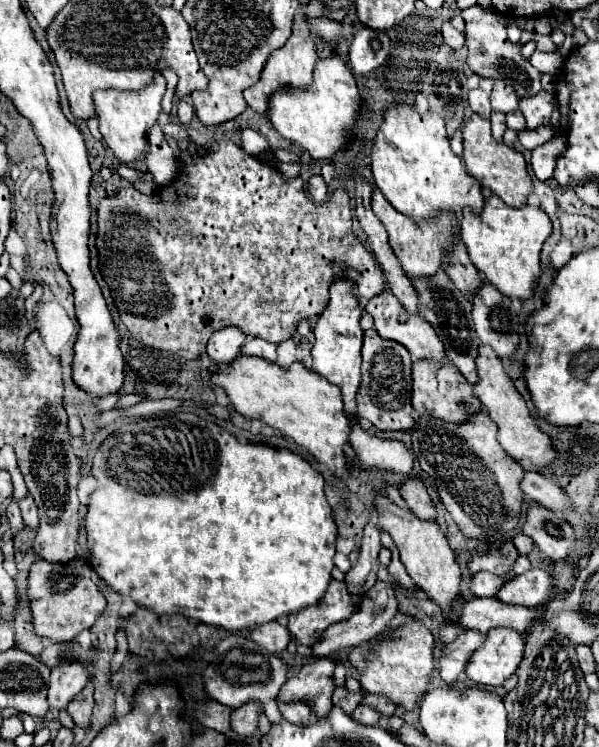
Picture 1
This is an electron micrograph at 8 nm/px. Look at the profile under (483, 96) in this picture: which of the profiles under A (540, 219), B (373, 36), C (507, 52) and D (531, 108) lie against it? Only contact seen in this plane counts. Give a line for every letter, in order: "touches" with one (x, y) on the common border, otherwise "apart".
A: apart
B: apart
C: touches (489, 78)
D: apart

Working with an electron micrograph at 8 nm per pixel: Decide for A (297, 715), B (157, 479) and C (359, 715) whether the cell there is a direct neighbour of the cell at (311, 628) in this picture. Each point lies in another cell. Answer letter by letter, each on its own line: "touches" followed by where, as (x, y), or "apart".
A: apart
B: touches (311, 605)
C: apart

